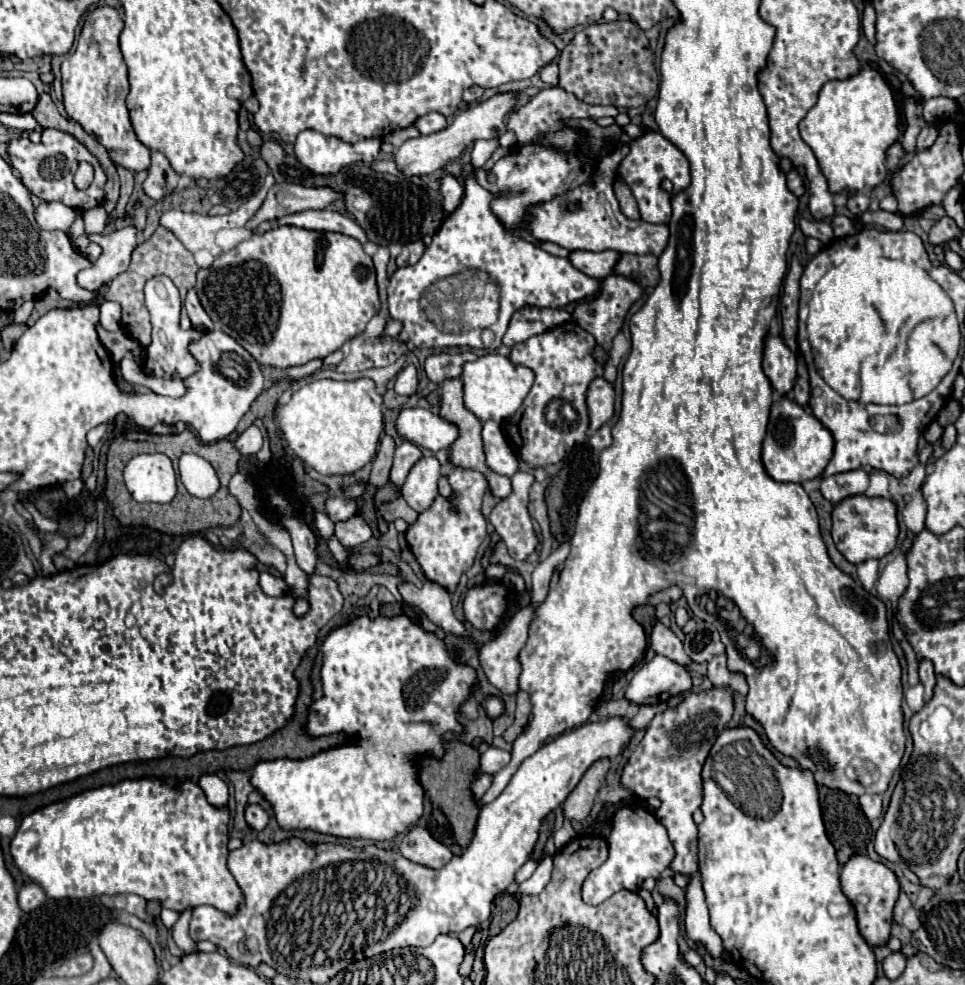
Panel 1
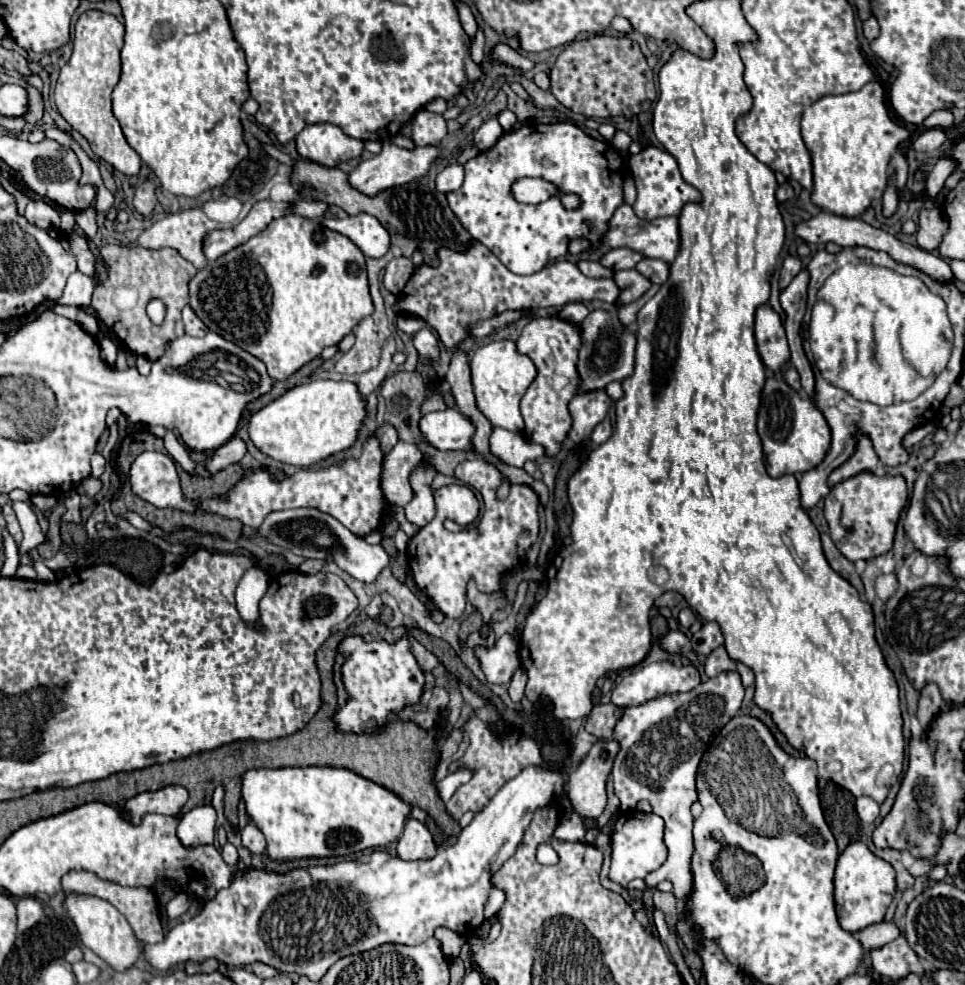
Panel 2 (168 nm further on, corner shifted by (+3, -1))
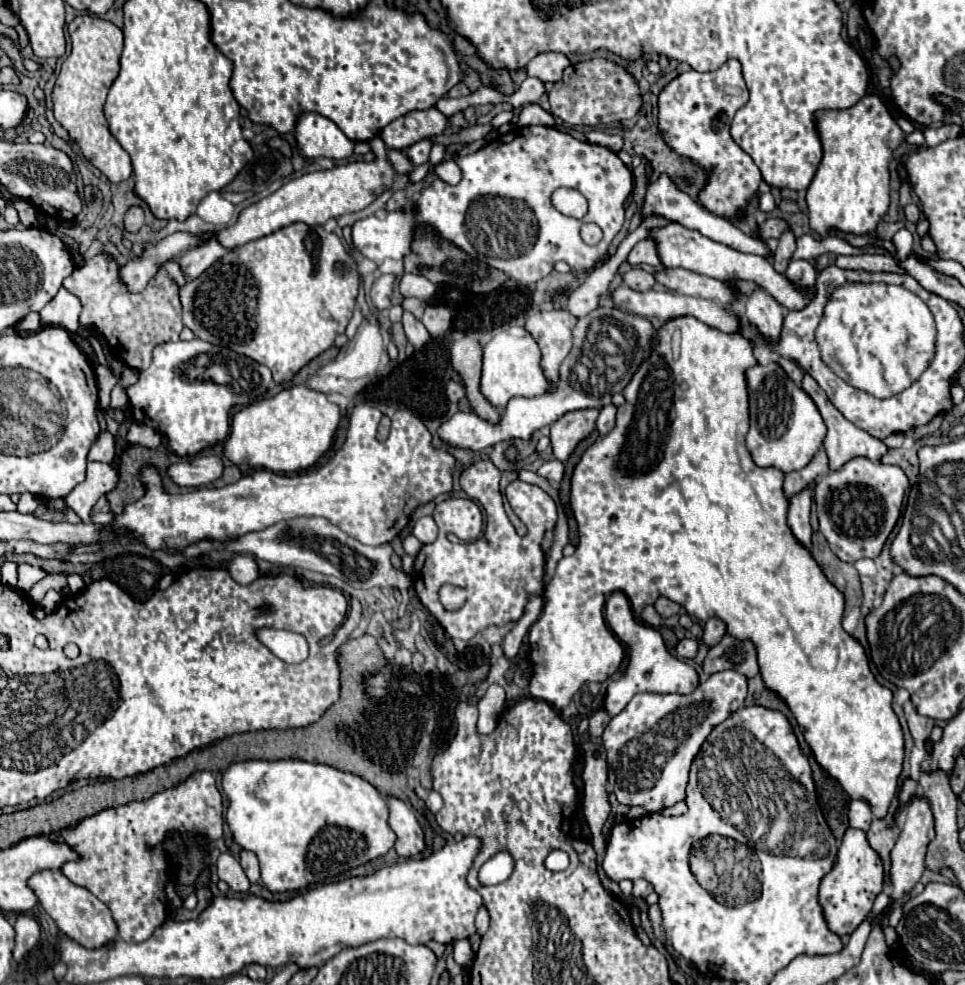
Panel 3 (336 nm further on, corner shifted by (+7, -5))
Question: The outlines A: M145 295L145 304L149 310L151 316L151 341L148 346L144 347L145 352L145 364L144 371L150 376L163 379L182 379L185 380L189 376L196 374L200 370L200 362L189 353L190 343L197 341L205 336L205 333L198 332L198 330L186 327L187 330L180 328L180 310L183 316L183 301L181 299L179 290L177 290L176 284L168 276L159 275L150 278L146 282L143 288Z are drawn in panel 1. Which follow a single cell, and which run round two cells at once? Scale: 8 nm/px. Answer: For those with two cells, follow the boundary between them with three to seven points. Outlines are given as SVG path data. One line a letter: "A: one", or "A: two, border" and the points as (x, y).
A: one

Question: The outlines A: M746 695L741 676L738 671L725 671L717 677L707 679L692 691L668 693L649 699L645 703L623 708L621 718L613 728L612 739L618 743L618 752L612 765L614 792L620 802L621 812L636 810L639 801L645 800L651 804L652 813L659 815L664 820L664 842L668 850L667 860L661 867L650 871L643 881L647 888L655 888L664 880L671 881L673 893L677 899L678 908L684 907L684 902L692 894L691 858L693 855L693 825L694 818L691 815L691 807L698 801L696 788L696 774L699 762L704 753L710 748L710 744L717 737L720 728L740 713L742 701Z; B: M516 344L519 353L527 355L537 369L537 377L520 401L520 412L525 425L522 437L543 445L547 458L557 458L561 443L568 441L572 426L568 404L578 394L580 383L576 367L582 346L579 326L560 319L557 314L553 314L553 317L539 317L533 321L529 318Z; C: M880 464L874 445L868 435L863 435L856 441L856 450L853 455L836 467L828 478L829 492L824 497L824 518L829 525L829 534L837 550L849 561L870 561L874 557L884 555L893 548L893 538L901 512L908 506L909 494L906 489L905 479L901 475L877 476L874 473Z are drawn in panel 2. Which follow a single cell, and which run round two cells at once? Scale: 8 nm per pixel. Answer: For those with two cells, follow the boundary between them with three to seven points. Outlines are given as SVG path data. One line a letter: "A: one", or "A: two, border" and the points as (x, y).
A: one
B: one
C: two, border (873, 472), (861, 470), (852, 476), (840, 480), (829, 488)

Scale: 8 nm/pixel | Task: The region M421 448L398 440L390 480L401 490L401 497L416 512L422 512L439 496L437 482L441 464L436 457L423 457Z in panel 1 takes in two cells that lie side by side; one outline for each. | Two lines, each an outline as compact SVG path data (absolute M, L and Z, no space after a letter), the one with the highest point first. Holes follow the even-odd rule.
M398 440L389 482L392 482L399 488L404 485L404 481L408 477L412 466L414 466L420 458L423 458L422 451L420 450L421 448L412 444L412 442Z
M423 457L412 466L404 485L400 488L401 497L416 512L422 512L432 505L439 496L437 482L441 476L441 464L436 457Z

